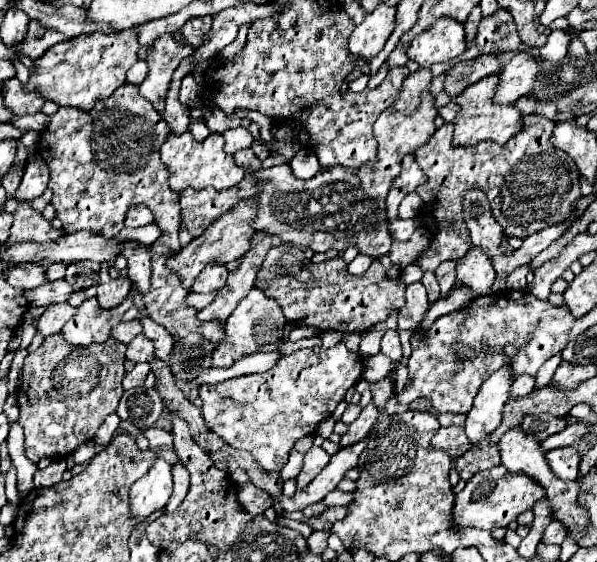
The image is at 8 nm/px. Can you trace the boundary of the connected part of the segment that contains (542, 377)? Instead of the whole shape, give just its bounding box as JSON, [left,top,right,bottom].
[535,355,561,388]

